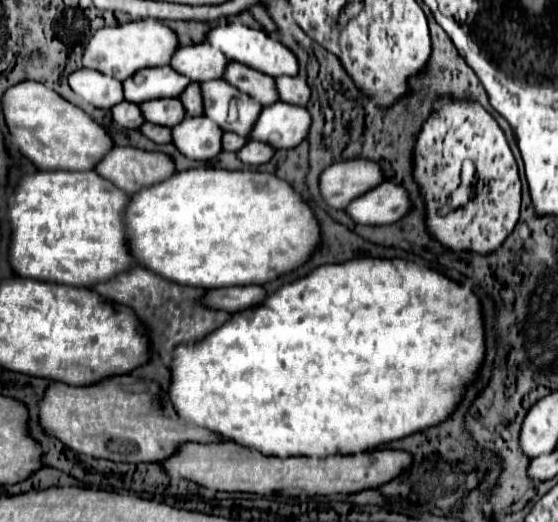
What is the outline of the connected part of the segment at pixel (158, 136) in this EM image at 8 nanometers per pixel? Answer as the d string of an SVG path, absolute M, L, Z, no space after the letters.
M146 122L142 128L142 134L146 134L152 142L156 144L168 144L172 142L170 138L170 128L168 126L158 126L158 124L152 124L152 122Z

